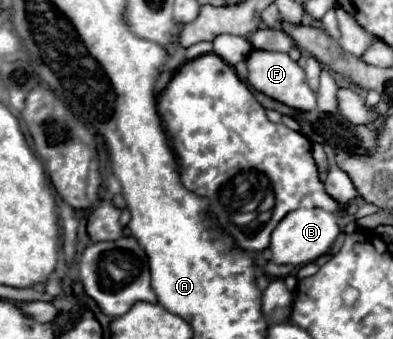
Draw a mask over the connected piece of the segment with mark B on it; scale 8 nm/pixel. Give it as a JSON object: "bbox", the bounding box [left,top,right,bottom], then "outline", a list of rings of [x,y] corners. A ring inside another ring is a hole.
{"bbox":[271,209,339,265],"outline":[[[295,209],[291,213],[287,213],[287,217],[281,219],[281,223],[275,227],[273,235],[271,235],[271,253],[273,253],[273,261],[279,265],[303,265],[309,261],[319,259],[321,255],[325,255],[331,245],[335,243],[339,235],[339,225],[337,225],[337,217],[335,213],[323,211],[323,209]]]}

